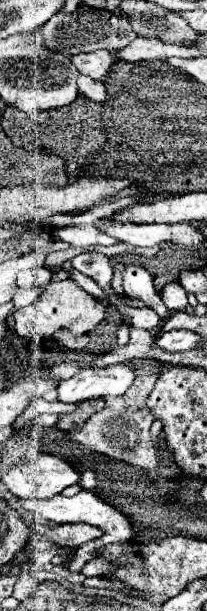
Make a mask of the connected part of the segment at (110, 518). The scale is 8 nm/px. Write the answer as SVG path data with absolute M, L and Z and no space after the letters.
M81 490L79 494L75 496L63 496L63 494L57 494L49 500L41 499L19 499L21 505L25 507L25 510L43 518L43 520L51 520L58 524L64 523L83 523L83 524L93 524L95 528L101 528L103 536L97 538L97 540L91 540L89 544L83 544L74 551L74 558L69 563L69 569L72 572L79 572L83 566L89 561L93 560L97 554L99 554L99 548L103 546L109 546L109 544L125 544L125 542L131 542L135 536L137 536L137 530L135 526L129 522L127 516L123 516L123 512L119 512L115 506L107 504L105 500L97 498L93 492L89 490Z

